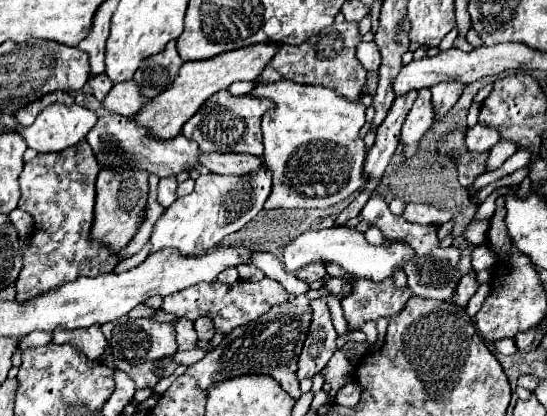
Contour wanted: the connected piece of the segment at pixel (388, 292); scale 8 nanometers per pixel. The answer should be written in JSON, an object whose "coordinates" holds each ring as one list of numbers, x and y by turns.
{"coordinates":[[336,263,326,265,328,275,346,279,352,285,352,291,340,299,346,321,360,329,366,321,376,321,380,317,394,317,398,315,406,301,412,297,412,291,408,287,398,289,394,281,368,281,360,277,352,277,350,273,344,273]]}

